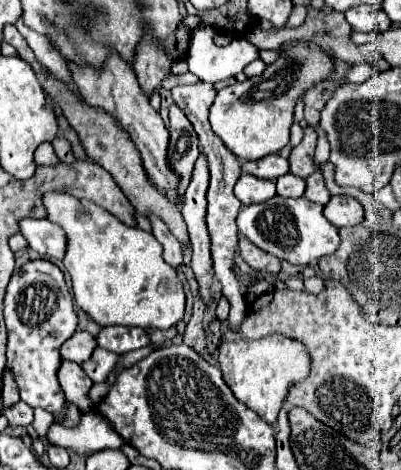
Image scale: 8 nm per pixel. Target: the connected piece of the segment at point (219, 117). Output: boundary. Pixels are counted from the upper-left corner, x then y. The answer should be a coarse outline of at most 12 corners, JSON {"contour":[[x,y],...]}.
{"contour":[[295,40],[217,92],[213,132],[241,160],[289,142],[297,100],[335,56]]}

